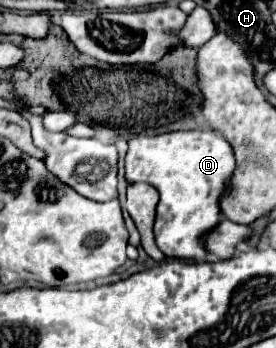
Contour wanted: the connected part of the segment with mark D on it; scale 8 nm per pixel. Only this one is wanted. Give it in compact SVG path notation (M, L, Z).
M178 130L166 134L137 134L131 137L126 152L126 180L146 182L159 192L153 232L158 248L172 258L200 258L206 260L206 250L202 246L202 234L218 224L220 208L218 198L226 190L226 182L232 176L236 162L230 144L214 130Z

